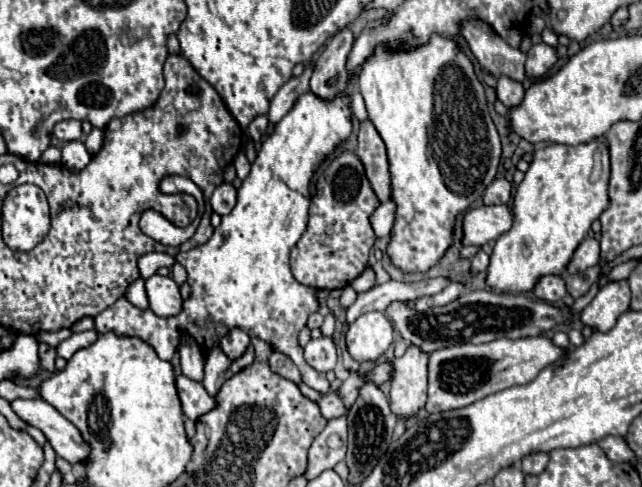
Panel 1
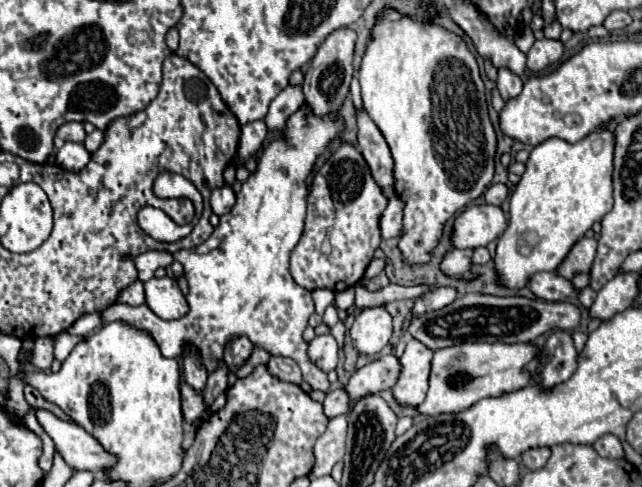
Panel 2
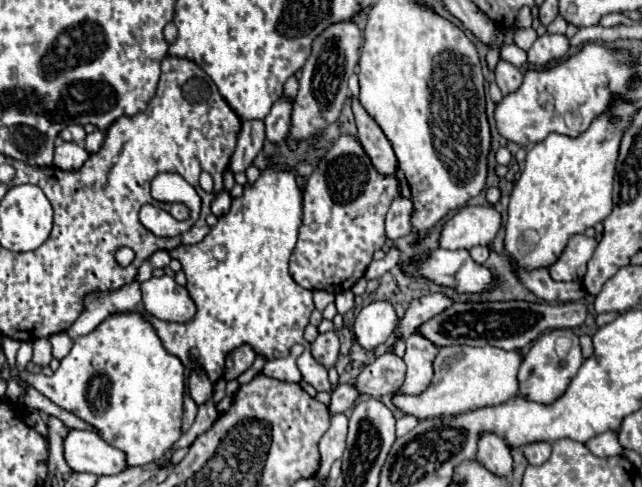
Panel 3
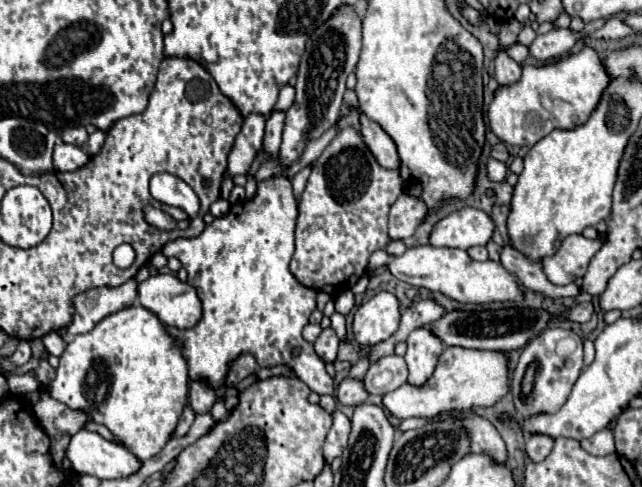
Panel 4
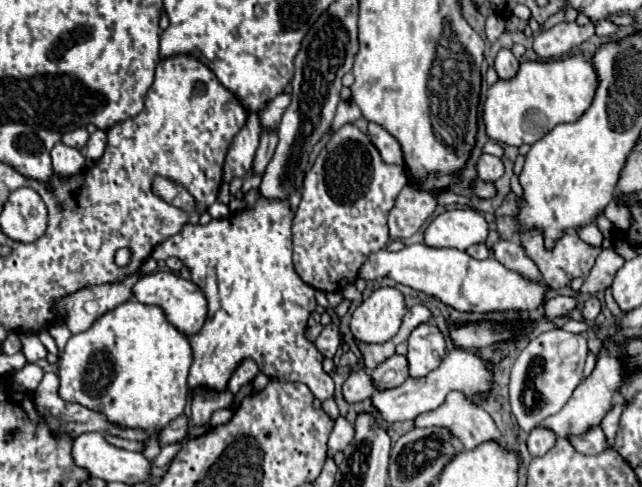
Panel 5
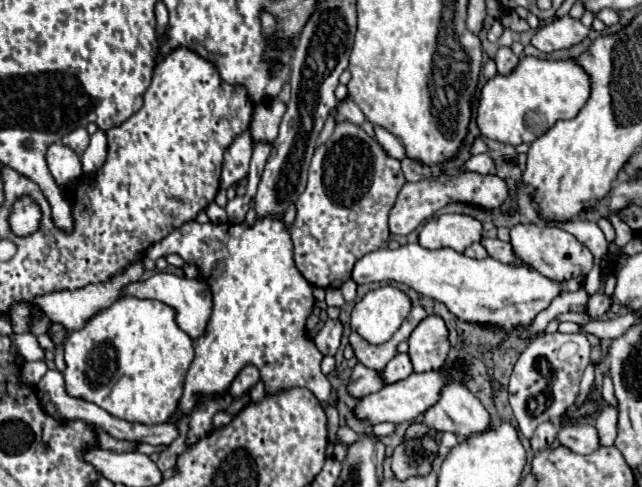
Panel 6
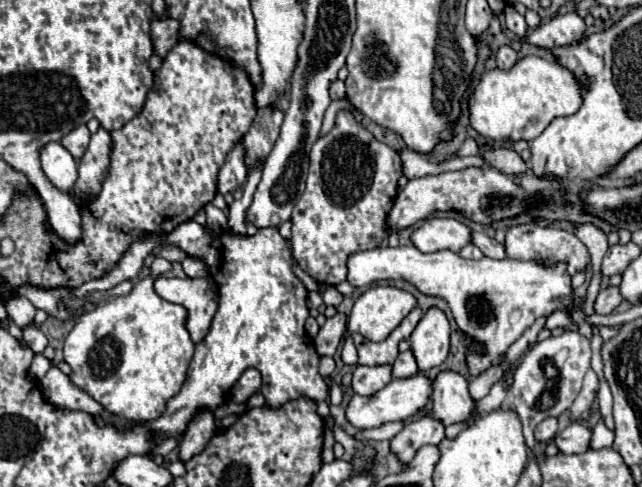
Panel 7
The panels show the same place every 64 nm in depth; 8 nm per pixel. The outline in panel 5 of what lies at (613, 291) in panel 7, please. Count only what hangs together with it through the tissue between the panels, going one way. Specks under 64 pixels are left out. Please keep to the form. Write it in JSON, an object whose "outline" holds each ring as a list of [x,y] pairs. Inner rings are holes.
{"outline":[[[590,296],[590,298],[584,302],[582,314],[584,314],[584,318],[586,318],[588,322],[592,322],[592,320],[596,320],[596,316],[600,314],[600,310],[602,310],[602,302],[600,302],[596,296]]]}

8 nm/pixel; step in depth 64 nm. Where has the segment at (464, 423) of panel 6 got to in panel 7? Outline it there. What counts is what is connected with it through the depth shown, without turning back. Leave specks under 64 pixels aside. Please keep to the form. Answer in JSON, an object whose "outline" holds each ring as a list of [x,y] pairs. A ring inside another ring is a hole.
{"outline":[[[442,370],[432,380],[432,400],[432,416],[442,420],[444,426],[474,418],[472,410],[476,402],[468,394],[468,382],[454,370]]]}

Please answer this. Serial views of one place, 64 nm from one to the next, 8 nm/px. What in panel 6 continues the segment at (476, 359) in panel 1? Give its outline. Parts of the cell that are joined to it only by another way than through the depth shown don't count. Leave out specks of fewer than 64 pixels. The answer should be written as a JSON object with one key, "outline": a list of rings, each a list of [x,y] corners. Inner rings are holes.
{"outline":[[[424,372],[424,374],[410,374],[408,378],[394,382],[394,384],[386,384],[382,390],[364,396],[358,400],[358,404],[354,406],[354,418],[368,422],[368,424],[378,424],[378,422],[412,422],[416,420],[420,414],[424,414],[432,404],[436,404],[436,400],[440,398],[440,388],[444,386],[444,380],[450,380],[450,374],[440,374],[440,372]]]}

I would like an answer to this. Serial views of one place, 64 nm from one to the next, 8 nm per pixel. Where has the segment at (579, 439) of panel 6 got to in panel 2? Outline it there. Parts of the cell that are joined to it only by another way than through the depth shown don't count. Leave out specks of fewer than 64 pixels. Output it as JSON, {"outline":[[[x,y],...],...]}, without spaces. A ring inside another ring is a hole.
{"outline":[[[612,434],[600,436],[600,438],[592,444],[592,448],[594,448],[600,456],[604,456],[604,458],[624,458],[622,442],[620,442],[616,436],[612,436]]]}

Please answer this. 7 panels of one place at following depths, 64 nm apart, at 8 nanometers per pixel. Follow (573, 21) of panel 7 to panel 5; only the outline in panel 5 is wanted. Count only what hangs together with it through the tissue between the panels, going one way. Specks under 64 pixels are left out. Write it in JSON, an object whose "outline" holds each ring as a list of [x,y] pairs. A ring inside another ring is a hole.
{"outline":[[[560,22],[550,30],[534,36],[534,52],[540,58],[560,58],[580,46],[594,34],[594,24],[578,26],[576,22]]]}

